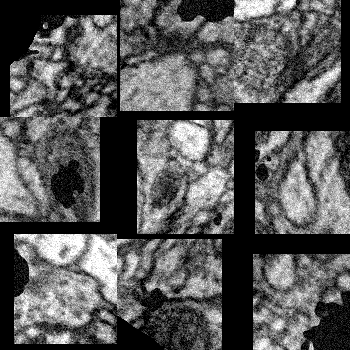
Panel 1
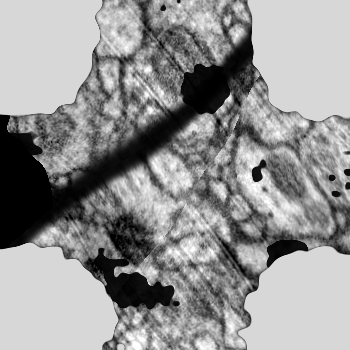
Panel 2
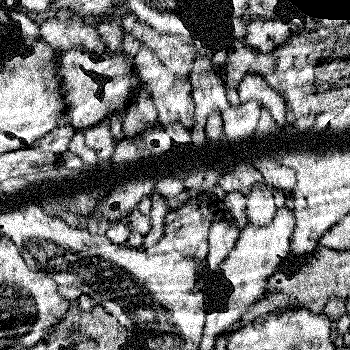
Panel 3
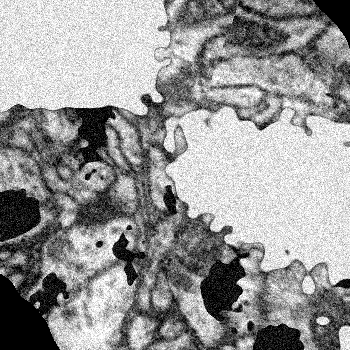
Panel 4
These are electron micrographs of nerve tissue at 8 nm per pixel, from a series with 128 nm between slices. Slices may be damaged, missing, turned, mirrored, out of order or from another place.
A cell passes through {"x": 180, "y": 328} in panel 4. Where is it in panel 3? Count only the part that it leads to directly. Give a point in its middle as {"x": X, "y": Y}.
{"x": 56, "y": 141}

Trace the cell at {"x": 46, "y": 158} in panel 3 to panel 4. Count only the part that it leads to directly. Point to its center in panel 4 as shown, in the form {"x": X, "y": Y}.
{"x": 140, "y": 333}

